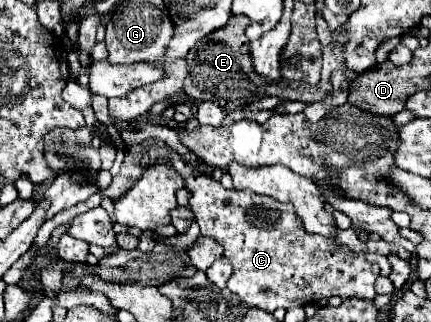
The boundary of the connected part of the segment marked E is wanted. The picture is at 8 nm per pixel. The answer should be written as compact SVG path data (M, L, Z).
M233 16L225 28L211 32L211 36L203 38L195 50L189 50L187 54L187 78L185 78L185 94L191 96L197 102L215 102L227 112L239 110L249 102L261 100L267 96L277 96L281 100L299 100L305 104L313 104L319 100L325 100L327 96L333 94L333 84L331 84L331 74L333 70L339 68L337 60L331 58L329 46L323 46L323 68L321 68L321 80L315 86L309 86L309 82L287 82L287 80L265 80L261 74L255 72L253 68L253 58L249 52L249 42L245 36L245 26L247 20L243 16Z

